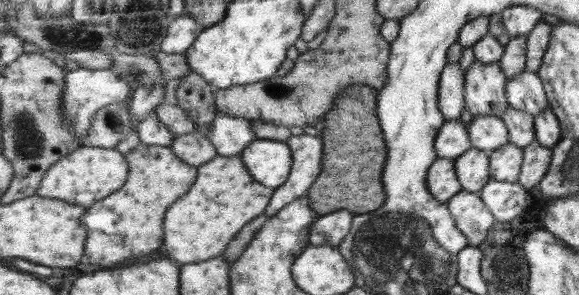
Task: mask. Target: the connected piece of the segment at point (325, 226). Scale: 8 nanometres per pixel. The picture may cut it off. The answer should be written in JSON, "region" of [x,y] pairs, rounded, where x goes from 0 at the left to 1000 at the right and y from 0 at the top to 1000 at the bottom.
{"region":[[[601,712],[556,729],[535,780],[535,817],[541,834],[584,837],[606,786],[611,732]]]}

